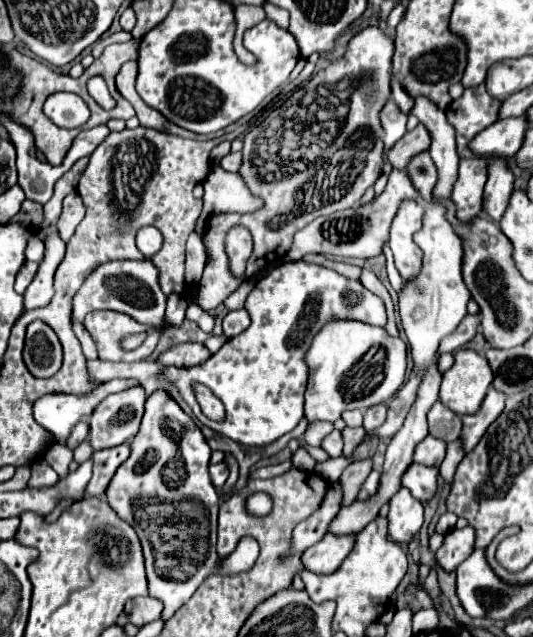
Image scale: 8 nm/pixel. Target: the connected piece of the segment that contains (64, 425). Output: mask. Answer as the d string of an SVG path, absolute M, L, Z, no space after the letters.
M115 378L103 382L87 396L45 394L43 398L37 398L37 402L33 402L33 418L39 426L53 432L55 442L65 444L71 428L85 416L91 416L97 402L101 402L107 394L121 392L131 386L141 386L141 384L135 378Z

